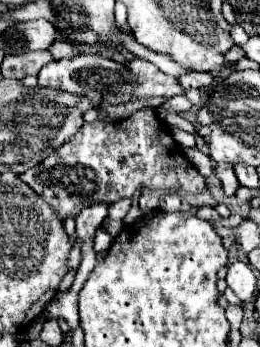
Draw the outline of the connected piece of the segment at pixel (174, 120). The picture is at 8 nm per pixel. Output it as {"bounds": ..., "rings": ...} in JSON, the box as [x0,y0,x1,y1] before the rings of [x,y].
{"bounds":[166,113,196,133],"rings":[[[170,113],[170,115],[166,117],[166,123],[168,123],[170,127],[180,127],[180,129],[184,129],[184,131],[188,131],[188,133],[196,133],[194,125],[192,125],[190,121],[186,121],[184,117],[176,115],[176,113]]]}

